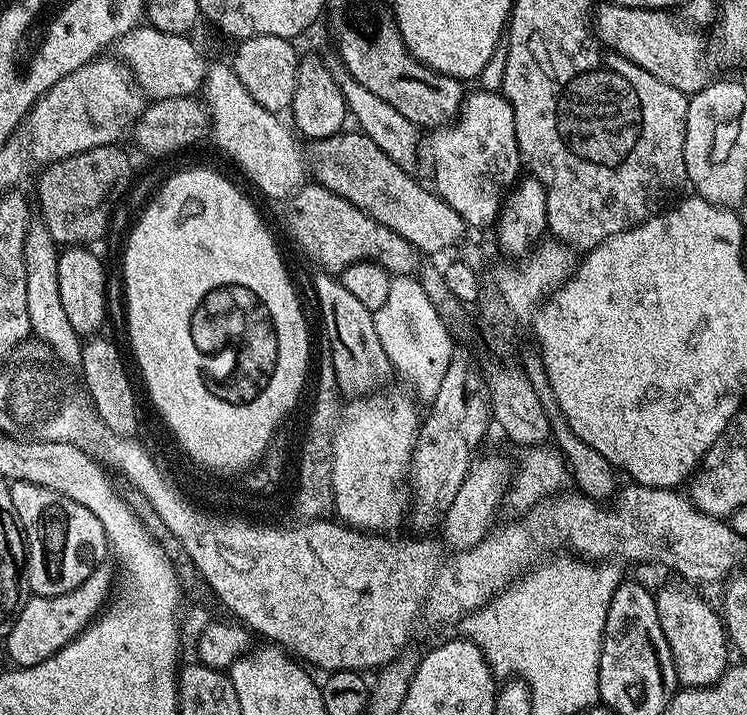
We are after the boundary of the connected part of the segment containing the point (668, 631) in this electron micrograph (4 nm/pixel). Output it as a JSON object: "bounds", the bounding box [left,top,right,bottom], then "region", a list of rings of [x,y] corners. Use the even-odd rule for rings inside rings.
{"bounds":[654,578,729,688],"region":[[[684,578],[674,579],[665,579],[654,592],[658,622],[662,626],[662,634],[666,634],[670,654],[676,663],[677,681],[689,688],[704,688],[707,684],[716,683],[729,667],[729,635],[721,613],[712,609],[711,602],[696,589],[699,587]]]}

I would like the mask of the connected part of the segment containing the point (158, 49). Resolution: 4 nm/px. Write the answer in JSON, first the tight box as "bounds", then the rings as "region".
{"bounds":[119,26,206,101],"region":[[[137,26],[119,40],[119,55],[132,69],[135,83],[142,89],[145,97],[158,101],[175,96],[192,96],[201,89],[206,59],[188,39],[187,35],[166,34],[151,26]]]}

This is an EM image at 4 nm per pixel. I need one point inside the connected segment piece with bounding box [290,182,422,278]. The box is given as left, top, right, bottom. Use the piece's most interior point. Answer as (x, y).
(338, 233)

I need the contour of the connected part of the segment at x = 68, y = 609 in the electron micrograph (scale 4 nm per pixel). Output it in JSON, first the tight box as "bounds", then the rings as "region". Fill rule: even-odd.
{"bounds":[8,566,114,668],"region":[[[101,566],[93,570],[90,578],[64,596],[32,596],[23,601],[22,607],[11,621],[8,632],[8,656],[13,665],[29,668],[50,658],[59,648],[64,648],[96,618],[109,599],[108,587],[113,587],[114,576]]]}

